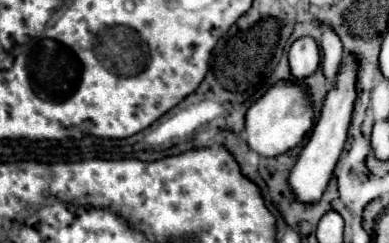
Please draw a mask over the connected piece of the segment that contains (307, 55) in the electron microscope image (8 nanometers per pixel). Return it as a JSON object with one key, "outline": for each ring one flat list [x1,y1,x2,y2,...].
{"outline":[[311,37,297,39,289,49,289,67,291,67,291,75,297,81,303,81,309,75,313,75,319,67,319,61,321,61,319,47]]}

